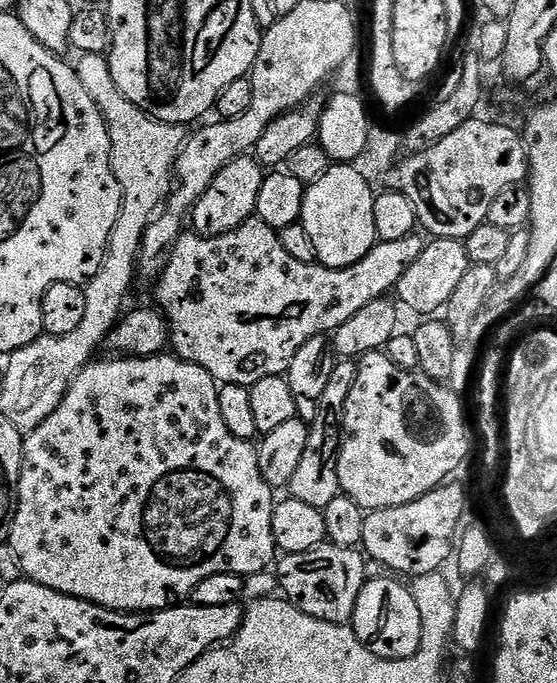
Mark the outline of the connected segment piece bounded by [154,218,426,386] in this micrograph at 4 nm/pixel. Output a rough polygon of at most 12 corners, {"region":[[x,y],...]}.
{"region":[[259,218],[188,230],[155,281],[170,348],[220,384],[284,376],[395,293],[425,245],[290,258]]}

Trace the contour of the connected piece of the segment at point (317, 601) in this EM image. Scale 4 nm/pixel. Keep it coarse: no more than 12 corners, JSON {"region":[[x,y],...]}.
{"region":[[357,549],[281,555],[281,593],[348,624],[366,579]]}

